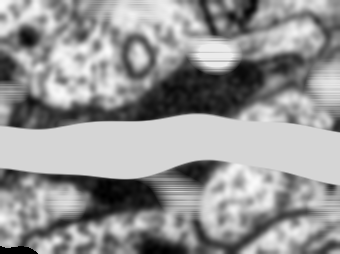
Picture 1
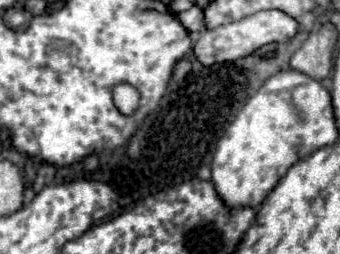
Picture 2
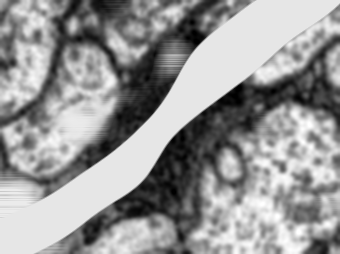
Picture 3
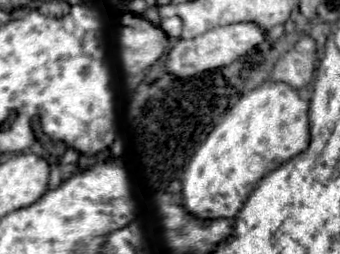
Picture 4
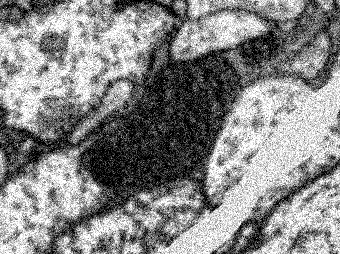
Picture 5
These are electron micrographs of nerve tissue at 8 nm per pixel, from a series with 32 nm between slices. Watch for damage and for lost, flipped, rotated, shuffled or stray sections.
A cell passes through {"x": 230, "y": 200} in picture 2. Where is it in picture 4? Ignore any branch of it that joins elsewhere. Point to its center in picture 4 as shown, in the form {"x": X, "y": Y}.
{"x": 266, "y": 128}

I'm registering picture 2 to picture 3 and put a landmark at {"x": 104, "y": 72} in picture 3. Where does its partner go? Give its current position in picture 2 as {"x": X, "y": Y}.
{"x": 225, "y": 183}

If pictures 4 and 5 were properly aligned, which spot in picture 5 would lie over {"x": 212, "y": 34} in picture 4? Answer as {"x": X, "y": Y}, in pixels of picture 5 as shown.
{"x": 217, "y": 15}

